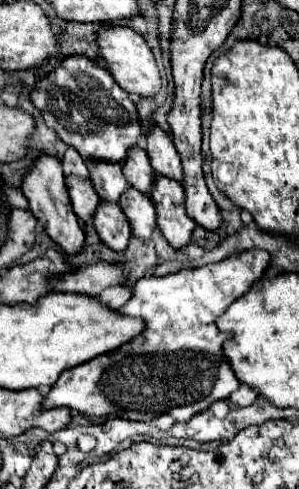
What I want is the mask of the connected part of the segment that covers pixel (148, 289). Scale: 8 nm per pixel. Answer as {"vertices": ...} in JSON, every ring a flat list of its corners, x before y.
{"vertices":[[250,249,240,255,228,257,214,265,204,265,198,269,182,269,164,277,144,277,132,287,130,301,118,309,118,313,128,317,144,319,144,329,132,341,120,345,116,351,98,355,82,365,76,365,60,375,56,385,48,391,42,401,44,409,72,407,82,415,96,417,120,417,130,421,150,421,164,413,170,413,176,421,188,421,194,413,208,409,214,401,226,399,232,391,240,387,234,377,228,359,222,353,222,343,230,335,218,331,216,317,222,315,240,295,244,295,254,281,258,281,268,267,270,255,262,249]]}

